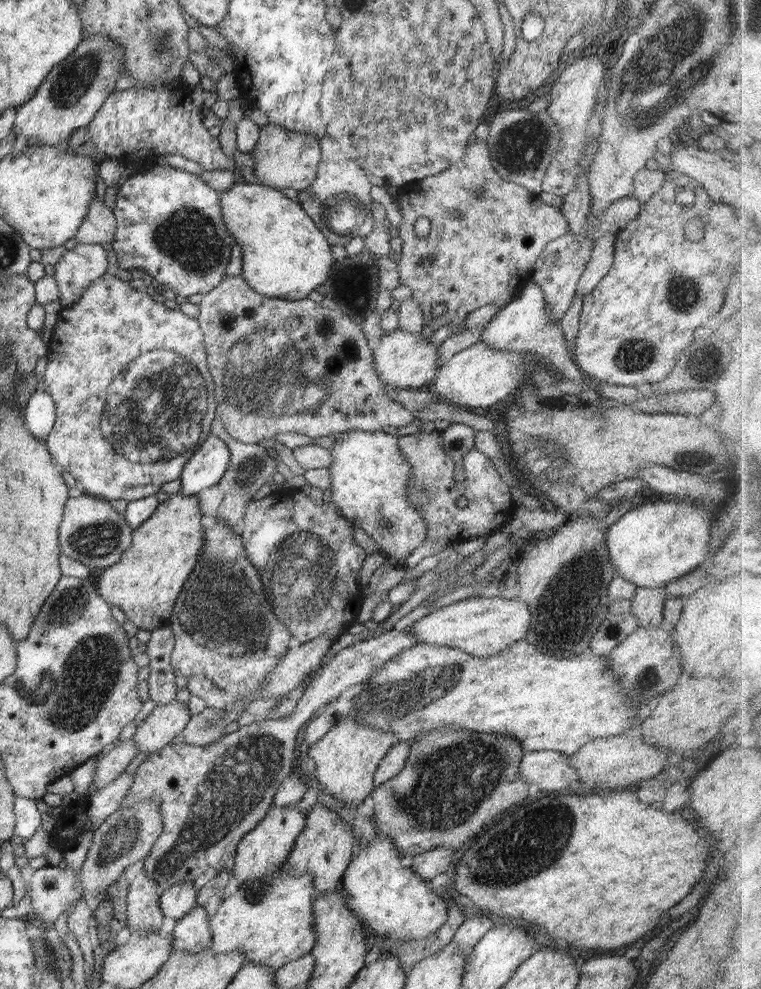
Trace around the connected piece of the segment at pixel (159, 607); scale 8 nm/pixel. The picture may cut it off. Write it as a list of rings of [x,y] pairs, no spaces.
[[[180,492],[171,494],[168,500],[159,503],[146,522],[133,529],[132,546],[122,554],[122,558],[116,564],[104,569],[104,573],[98,580],[98,594],[110,605],[120,607],[126,619],[138,628],[152,631],[168,625],[178,596],[181,596],[182,588],[193,574],[192,570],[198,564],[198,556],[204,548],[204,527],[200,520],[202,514],[198,495],[184,495]]]

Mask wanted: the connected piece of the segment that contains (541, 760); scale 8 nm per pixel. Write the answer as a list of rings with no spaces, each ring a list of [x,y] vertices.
[[[542,750],[526,752],[520,758],[518,775],[528,784],[540,784],[542,790],[556,792],[568,788],[580,773],[570,765],[570,756]]]

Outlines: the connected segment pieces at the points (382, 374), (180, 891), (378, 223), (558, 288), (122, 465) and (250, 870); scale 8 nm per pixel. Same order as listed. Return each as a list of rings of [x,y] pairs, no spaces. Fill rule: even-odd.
[[[402,329],[381,337],[378,348],[372,352],[376,373],[392,389],[420,389],[429,387],[435,381],[438,366],[438,343],[432,343],[421,333]]]
[[[182,881],[163,890],[160,909],[164,916],[180,919],[196,907],[196,888],[190,881]]]
[[[372,200],[372,217],[374,221],[373,230],[368,236],[363,236],[366,241],[364,248],[373,252],[379,258],[391,259],[393,250],[391,250],[391,236],[388,218],[386,218],[385,208],[375,200]]]
[[[569,232],[561,238],[552,240],[540,253],[540,258],[536,259],[532,267],[531,281],[535,282],[542,289],[546,303],[552,311],[552,317],[560,322],[564,313],[570,308],[576,295],[578,281],[584,272],[584,268],[590,262],[592,248],[595,246],[595,240],[591,240],[581,234],[570,234]]]
[[[106,273],[84,289],[82,297],[76,303],[69,307],[63,307],[58,315],[56,325],[52,330],[52,337],[48,342],[49,353],[46,355],[46,372],[42,376],[41,388],[44,389],[55,402],[56,420],[50,434],[45,438],[46,447],[54,457],[54,460],[70,472],[80,487],[83,487],[84,494],[106,501],[128,500],[146,498],[155,495],[166,482],[172,482],[180,478],[184,464],[190,460],[190,457],[206,440],[210,433],[210,424],[215,418],[216,400],[214,400],[214,380],[210,376],[207,367],[207,352],[204,342],[205,336],[200,328],[199,322],[195,318],[188,317],[184,312],[177,309],[167,308],[162,299],[150,293],[150,289],[138,291],[134,289],[128,281],[121,280],[116,276]]]
[[[296,805],[274,807],[254,829],[246,833],[238,843],[235,852],[235,864],[232,867],[232,877],[235,876],[239,883],[244,883],[250,878],[268,875],[270,871],[278,869],[290,854],[298,835],[304,830],[306,814],[296,808]]]

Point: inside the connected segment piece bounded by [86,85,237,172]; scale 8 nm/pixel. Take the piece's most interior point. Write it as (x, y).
(142, 121)

